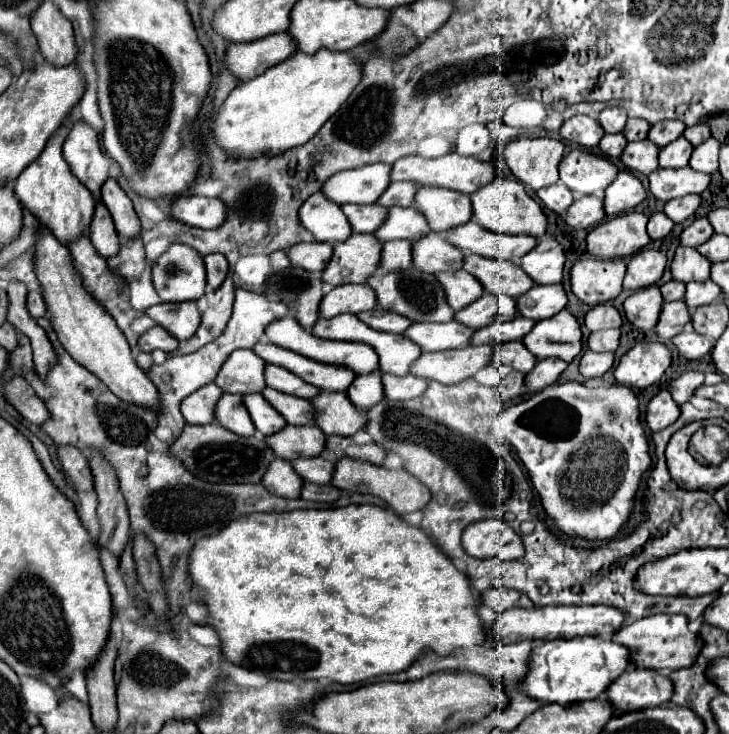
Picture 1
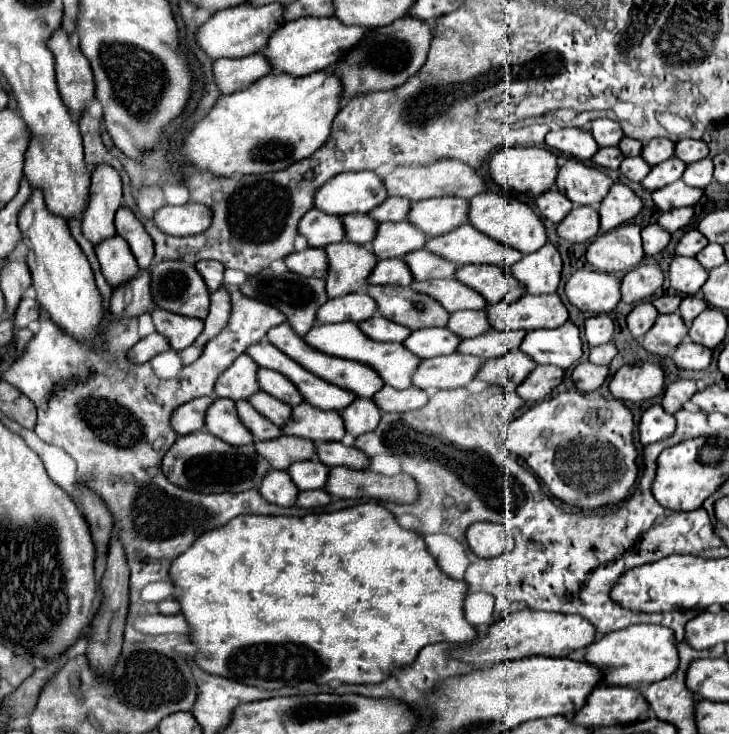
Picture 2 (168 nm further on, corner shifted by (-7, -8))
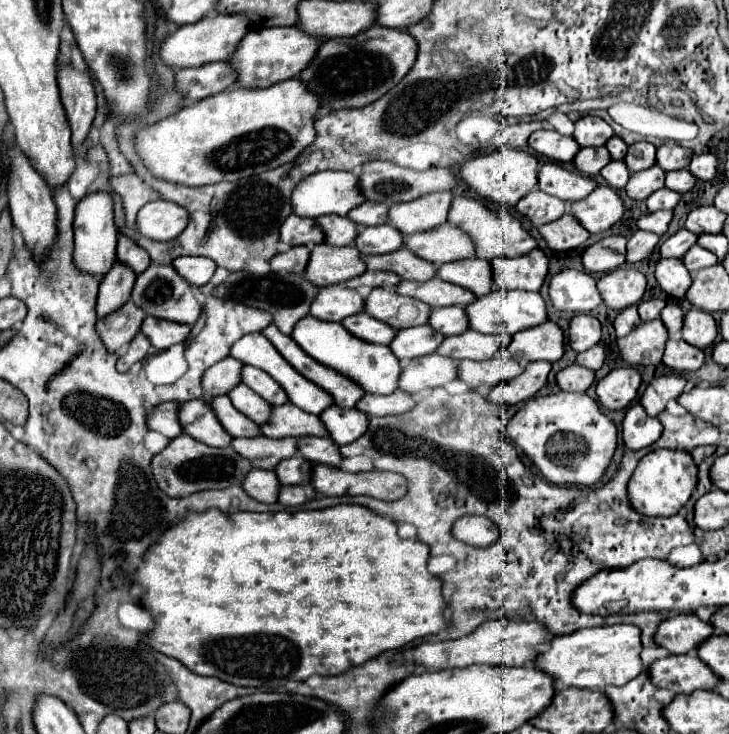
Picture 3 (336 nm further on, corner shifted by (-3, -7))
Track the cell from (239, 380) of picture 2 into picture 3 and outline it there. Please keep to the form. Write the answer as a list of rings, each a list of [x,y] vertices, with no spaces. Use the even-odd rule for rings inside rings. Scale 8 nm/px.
[[[226,357],[212,365],[204,377],[202,377],[202,387],[206,397],[218,397],[218,395],[228,395],[232,387],[236,387],[242,381],[242,363],[234,357]]]

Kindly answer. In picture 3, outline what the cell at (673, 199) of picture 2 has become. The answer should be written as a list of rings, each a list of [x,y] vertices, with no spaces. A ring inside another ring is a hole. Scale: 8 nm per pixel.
[[[662,187],[660,191],[652,193],[648,199],[646,199],[646,205],[648,205],[648,211],[660,211],[660,209],[674,209],[678,205],[678,201],[682,199],[680,193],[668,189],[668,187]]]

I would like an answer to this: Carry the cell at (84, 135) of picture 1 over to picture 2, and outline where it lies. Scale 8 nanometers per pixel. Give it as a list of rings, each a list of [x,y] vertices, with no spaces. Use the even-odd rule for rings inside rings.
[[[96,166],[92,170],[92,184],[86,210],[82,212],[82,234],[92,246],[116,236],[114,214],[122,206],[122,182],[112,166]]]

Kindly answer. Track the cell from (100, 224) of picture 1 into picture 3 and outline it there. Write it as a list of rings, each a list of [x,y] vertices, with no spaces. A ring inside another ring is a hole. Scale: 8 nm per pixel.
[[[116,261],[108,273],[104,273],[100,281],[100,291],[98,291],[98,317],[104,317],[118,307],[122,307],[132,293],[136,281],[136,273],[130,267],[124,267],[124,263]]]

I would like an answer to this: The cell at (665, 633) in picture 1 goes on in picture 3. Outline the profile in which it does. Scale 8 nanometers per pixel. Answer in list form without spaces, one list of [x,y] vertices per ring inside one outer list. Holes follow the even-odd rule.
[[[610,625],[610,627],[580,629],[572,635],[554,637],[550,641],[550,649],[540,653],[536,657],[536,663],[542,671],[554,677],[556,691],[562,691],[564,687],[602,691],[608,685],[626,685],[644,671],[640,651],[642,641],[640,629],[636,625]]]

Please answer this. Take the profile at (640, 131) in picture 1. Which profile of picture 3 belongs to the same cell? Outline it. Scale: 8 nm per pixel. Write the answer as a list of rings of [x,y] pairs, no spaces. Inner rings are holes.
[[[612,137],[612,139],[606,143],[606,149],[610,151],[612,159],[624,159],[624,155],[628,153],[628,145],[626,145],[620,137]]]

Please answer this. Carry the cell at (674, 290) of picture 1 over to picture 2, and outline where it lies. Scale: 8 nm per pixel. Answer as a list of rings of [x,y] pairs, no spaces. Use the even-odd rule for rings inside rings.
[[[662,296],[662,298],[652,300],[652,304],[658,310],[658,314],[672,314],[672,312],[678,310],[680,300],[682,300],[680,296]]]

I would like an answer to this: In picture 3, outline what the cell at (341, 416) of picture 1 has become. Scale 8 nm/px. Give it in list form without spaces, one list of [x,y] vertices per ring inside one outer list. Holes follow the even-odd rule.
[[[284,403],[280,407],[274,407],[270,421],[264,423],[260,429],[266,437],[274,437],[274,439],[304,437],[302,433],[298,435],[294,431],[306,431],[306,433],[314,431],[314,433],[310,433],[314,437],[326,437],[328,435],[326,427],[324,427],[324,423],[320,421],[318,415],[310,415],[310,413],[302,411],[300,407],[296,407],[292,403]]]

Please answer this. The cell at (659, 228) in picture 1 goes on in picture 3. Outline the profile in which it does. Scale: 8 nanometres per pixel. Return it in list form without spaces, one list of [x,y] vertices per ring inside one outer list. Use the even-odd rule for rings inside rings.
[[[636,231],[628,241],[626,261],[628,263],[638,263],[638,261],[650,257],[652,251],[656,249],[658,241],[660,241],[660,235],[652,235],[648,231]]]

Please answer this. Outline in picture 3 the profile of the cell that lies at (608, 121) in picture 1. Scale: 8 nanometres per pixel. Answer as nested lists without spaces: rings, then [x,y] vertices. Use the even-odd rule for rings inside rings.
[[[584,115],[582,119],[576,121],[576,131],[572,135],[580,143],[580,147],[600,147],[606,145],[606,141],[614,135],[614,131],[604,119]]]

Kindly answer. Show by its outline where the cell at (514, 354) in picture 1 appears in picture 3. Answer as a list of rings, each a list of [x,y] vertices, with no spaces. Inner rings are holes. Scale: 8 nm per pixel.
[[[496,355],[488,361],[460,361],[458,363],[458,377],[466,381],[472,389],[480,385],[496,387],[508,379],[520,375],[524,367],[508,355]]]

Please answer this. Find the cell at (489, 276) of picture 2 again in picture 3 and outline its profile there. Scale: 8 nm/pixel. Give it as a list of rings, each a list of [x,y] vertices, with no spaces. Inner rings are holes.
[[[478,257],[444,263],[442,267],[438,267],[438,277],[470,289],[476,297],[484,297],[494,289],[490,261],[478,259]]]

